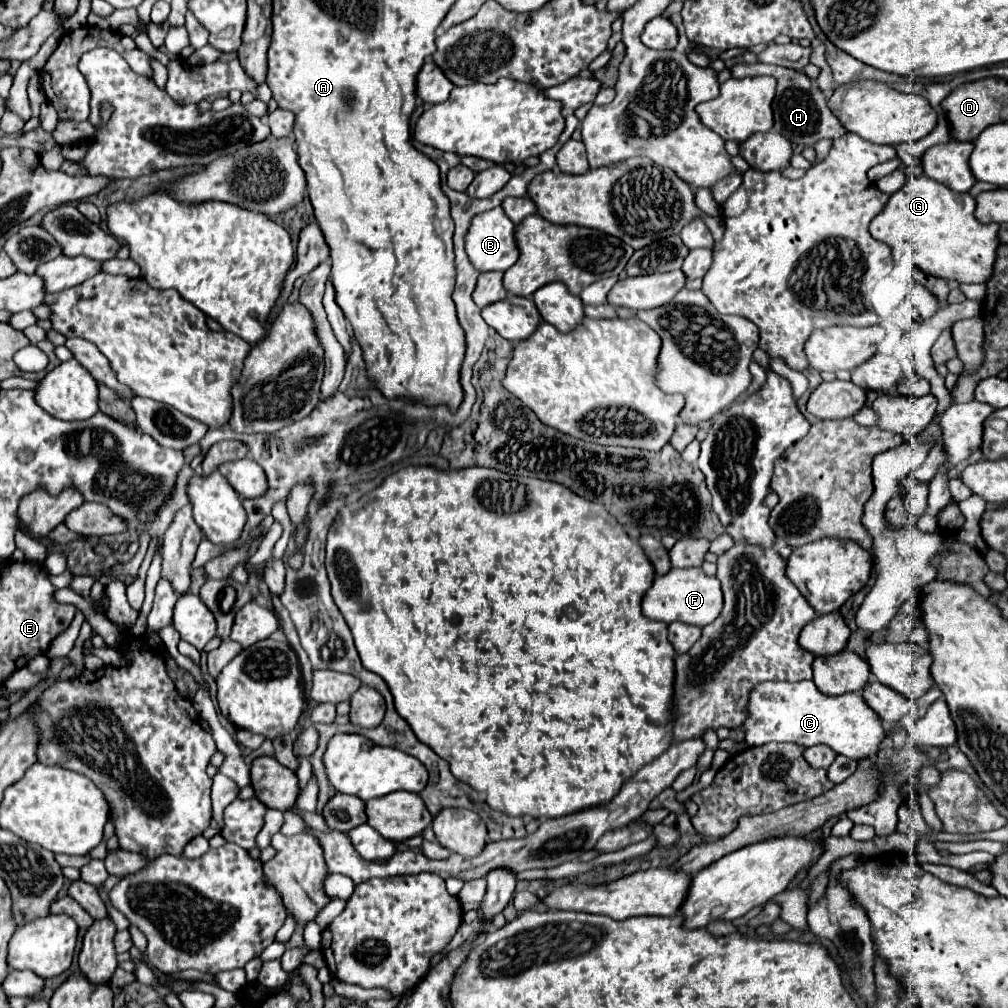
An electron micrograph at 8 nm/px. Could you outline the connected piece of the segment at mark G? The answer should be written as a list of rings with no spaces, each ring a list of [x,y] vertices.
[[[928,176],[910,178],[904,188],[890,196],[884,212],[870,224],[876,240],[886,242],[890,248],[906,238],[912,242],[916,266],[944,280],[958,280],[960,284],[986,284],[994,274],[998,250],[998,224],[980,224],[974,218],[976,200],[970,194],[958,194]]]

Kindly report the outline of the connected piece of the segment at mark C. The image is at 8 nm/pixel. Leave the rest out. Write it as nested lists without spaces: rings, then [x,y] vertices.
[[[812,680],[804,682],[762,682],[758,690],[752,692],[748,704],[750,718],[744,722],[746,742],[750,746],[762,746],[768,742],[794,742],[798,746],[826,744],[836,754],[852,760],[864,760],[880,752],[886,730],[876,712],[862,700],[860,694],[826,696],[818,692]]]

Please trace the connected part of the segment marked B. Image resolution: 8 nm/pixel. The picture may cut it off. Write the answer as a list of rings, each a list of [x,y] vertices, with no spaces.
[[[500,206],[482,212],[472,218],[464,248],[478,272],[504,272],[506,268],[486,266],[512,266],[518,260],[518,248],[514,244],[514,224],[508,220]]]

